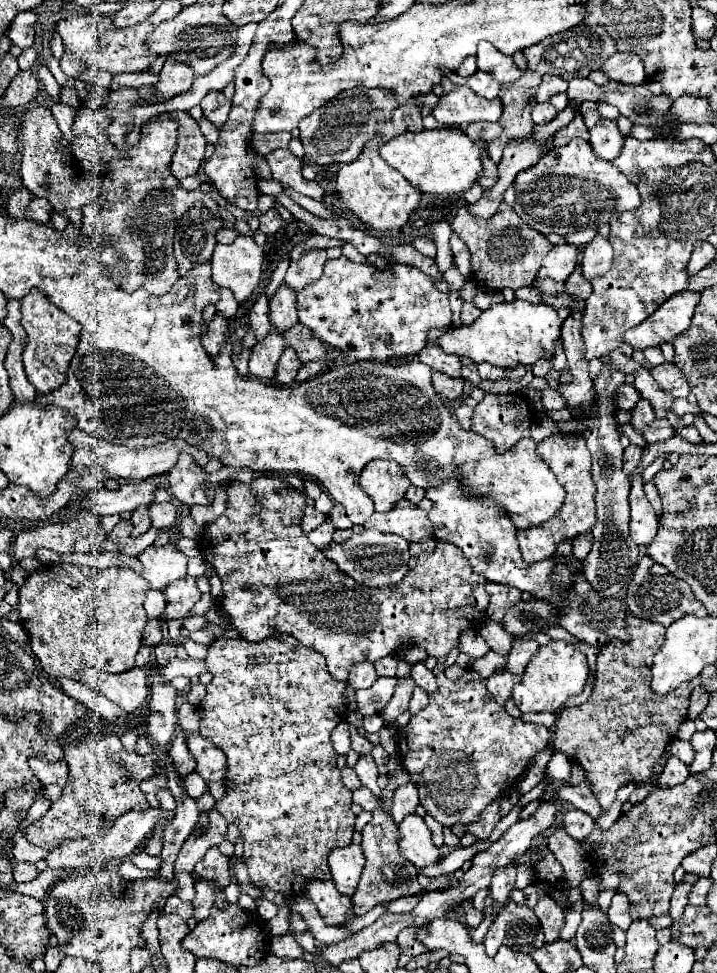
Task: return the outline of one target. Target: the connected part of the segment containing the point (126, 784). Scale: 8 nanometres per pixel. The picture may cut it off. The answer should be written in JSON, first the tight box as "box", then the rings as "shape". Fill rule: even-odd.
{"box":[25,733,155,849],"shape":[[[85,733],[77,741],[65,745],[65,759],[69,763],[69,781],[63,795],[53,801],[51,809],[27,827],[25,839],[37,847],[49,849],[61,839],[97,839],[101,829],[107,829],[125,811],[145,811],[149,805],[139,789],[139,783],[155,775],[155,761],[149,755],[127,753],[117,735]]]}

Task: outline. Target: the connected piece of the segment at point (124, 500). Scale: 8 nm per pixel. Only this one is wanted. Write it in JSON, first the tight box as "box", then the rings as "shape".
{"box":[81,481,157,517],"shape":[[[141,481],[141,483],[125,483],[117,491],[99,489],[89,493],[85,499],[81,499],[81,505],[89,507],[99,517],[103,515],[119,515],[125,511],[133,511],[141,505],[153,503],[153,491],[157,489],[155,483]]]}

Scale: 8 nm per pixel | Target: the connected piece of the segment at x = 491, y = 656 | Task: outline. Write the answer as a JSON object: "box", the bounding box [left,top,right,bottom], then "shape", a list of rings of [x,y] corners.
{"box":[473,651,507,679],"shape":[[[489,651],[487,655],[483,655],[481,659],[475,659],[473,661],[473,669],[477,669],[485,679],[493,673],[493,671],[497,671],[497,669],[501,669],[501,667],[505,667],[507,665],[507,655],[501,655],[501,653],[497,653],[497,651]]]}

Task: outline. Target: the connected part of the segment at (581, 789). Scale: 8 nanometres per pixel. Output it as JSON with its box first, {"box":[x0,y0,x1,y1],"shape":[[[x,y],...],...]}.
{"box":[555,781,603,819],"shape":[[[581,781],[579,785],[561,785],[557,791],[555,791],[555,797],[559,801],[565,801],[565,803],[571,803],[573,807],[589,813],[593,819],[597,819],[603,809],[601,805],[597,803],[591,787],[589,787],[589,781]]]}

